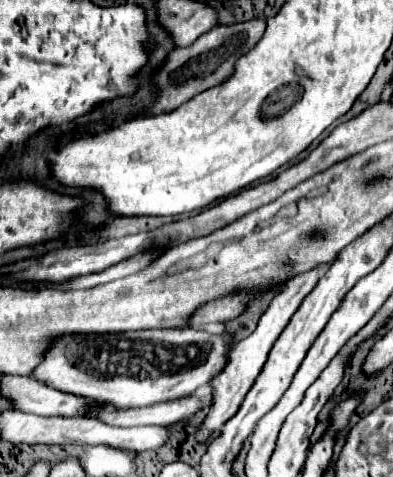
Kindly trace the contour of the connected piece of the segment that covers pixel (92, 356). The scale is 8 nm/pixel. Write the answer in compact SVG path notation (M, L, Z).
M191 326L107 332L103 336L63 336L31 376L59 392L79 398L111 404L115 408L141 408L191 396L223 370L227 346L223 336Z

